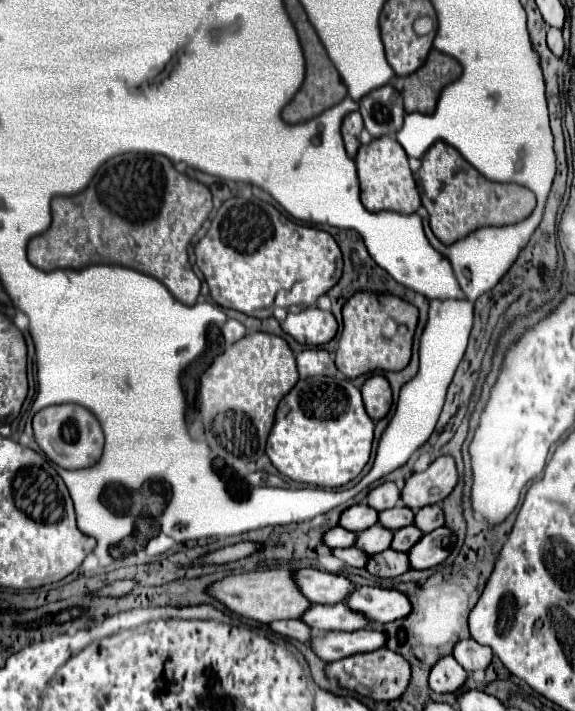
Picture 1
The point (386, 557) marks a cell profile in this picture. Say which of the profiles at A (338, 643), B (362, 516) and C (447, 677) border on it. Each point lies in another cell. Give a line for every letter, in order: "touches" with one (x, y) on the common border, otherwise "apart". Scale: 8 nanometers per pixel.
A: apart
B: apart
C: apart

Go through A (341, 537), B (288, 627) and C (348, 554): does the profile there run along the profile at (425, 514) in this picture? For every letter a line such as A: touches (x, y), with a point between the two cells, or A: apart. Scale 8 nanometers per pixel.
A: apart
B: apart
C: apart

